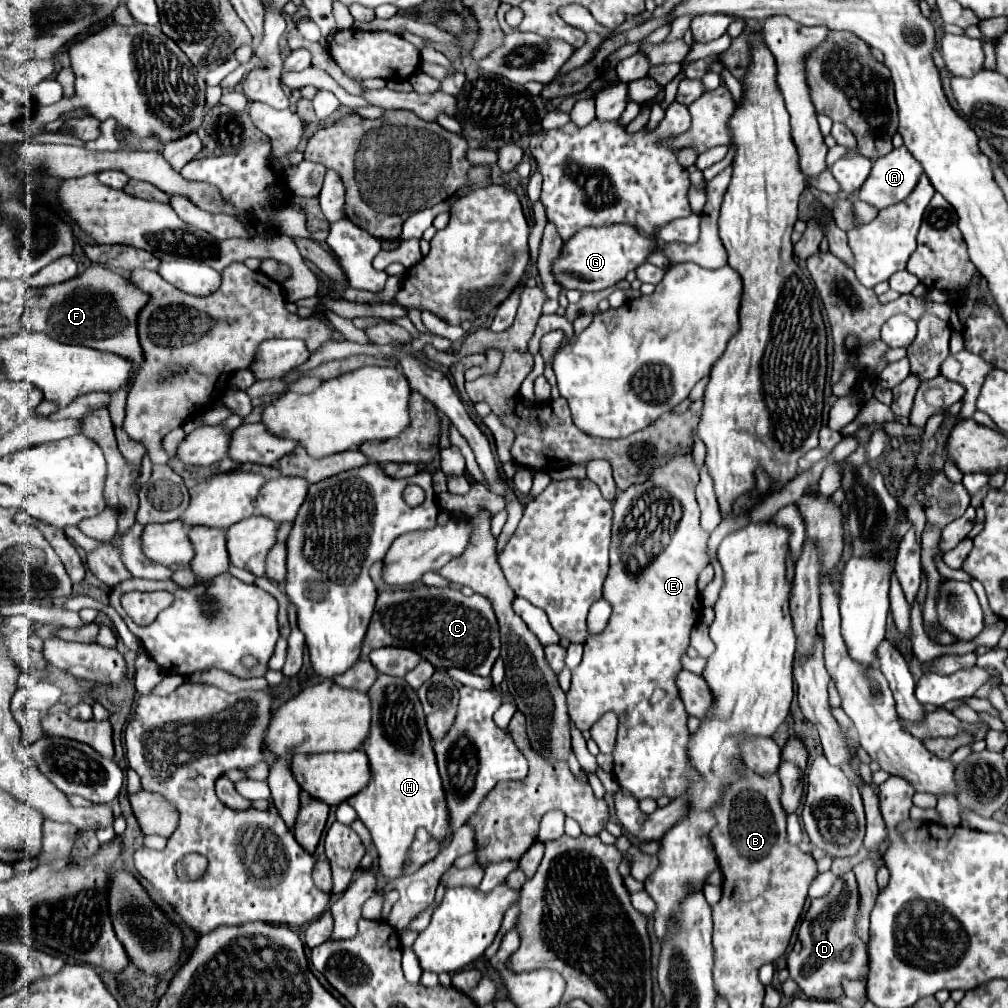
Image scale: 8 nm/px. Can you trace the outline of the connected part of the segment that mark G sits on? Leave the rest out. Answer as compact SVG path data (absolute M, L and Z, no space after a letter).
M612 224L602 228L582 228L572 240L564 242L564 250L554 262L554 276L562 288L596 292L624 280L630 270L642 266L650 254L658 252L658 242L628 224Z

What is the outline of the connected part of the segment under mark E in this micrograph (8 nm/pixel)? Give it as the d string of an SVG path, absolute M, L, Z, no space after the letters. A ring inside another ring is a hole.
M692 456L688 458L676 458L676 462L668 462L656 478L650 478L646 484L632 486L628 492L620 492L614 506L614 526L612 526L612 544L610 544L610 572L604 582L604 598L612 604L612 616L608 620L608 626L594 636L588 636L588 642L584 642L584 656L580 666L572 672L572 686L566 694L568 698L568 714L576 728L590 730L592 724L596 724L602 714L614 712L618 716L618 740L614 750L614 776L626 792L630 792L636 800L644 798L678 798L686 792L688 786L688 760L684 758L684 742L688 742L688 728L686 728L686 710L678 696L674 678L680 666L680 656L684 654L684 648L690 644L690 630L698 622L700 616L700 596L696 588L696 578L700 570L708 564L708 558L704 554L708 534L700 528L700 510L694 496L694 488L698 484L698 470L692 464ZM662 488L672 498L676 498L682 504L682 518L678 522L676 532L672 534L672 542L655 556L648 565L648 570L632 582L628 574L624 574L624 566L620 566L620 529L624 519L628 516L628 510L632 510L632 502L636 498L642 498L650 490Z

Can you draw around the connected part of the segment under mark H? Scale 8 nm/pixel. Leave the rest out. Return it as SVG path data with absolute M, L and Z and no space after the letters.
M380 674L368 694L372 698L372 734L368 736L368 742L364 742L364 752L368 754L370 762L374 762L374 776L370 778L368 786L360 790L360 794L348 798L348 804L358 812L358 818L370 830L372 842L378 850L380 874L386 880L396 880L404 876L404 866L408 862L408 852L416 830L426 828L440 844L448 844L452 840L452 822L418 694L408 686L408 682L404 682L404 678L392 678L388 674Z

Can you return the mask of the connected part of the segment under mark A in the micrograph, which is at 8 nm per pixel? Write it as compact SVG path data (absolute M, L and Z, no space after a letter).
M906 146L894 148L890 154L874 162L868 182L864 182L858 192L858 200L874 206L876 210L894 206L912 194L922 174L924 168L916 158L912 158Z

